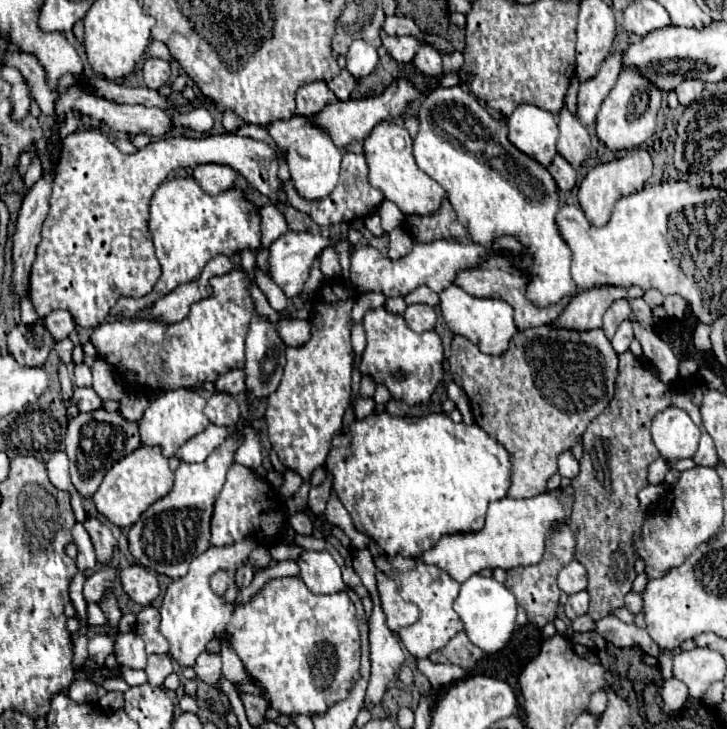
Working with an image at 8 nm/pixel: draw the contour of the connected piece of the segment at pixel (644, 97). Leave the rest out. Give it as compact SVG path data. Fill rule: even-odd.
M622 70L616 86L606 96L602 110L596 118L598 140L612 152L638 148L654 134L660 102L662 102L662 92L652 82L642 78L636 70Z

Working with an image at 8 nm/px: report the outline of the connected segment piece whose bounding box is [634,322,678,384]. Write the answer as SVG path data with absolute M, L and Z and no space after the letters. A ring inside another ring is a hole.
M634 322L634 336L642 344L644 358L656 366L658 378L664 384L674 384L678 378L678 358L674 356L670 344L658 338L652 330L644 330L638 322Z

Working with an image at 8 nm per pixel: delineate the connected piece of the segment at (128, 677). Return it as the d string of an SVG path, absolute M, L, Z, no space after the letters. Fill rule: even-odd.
M122 668L122 678L130 684L130 686L140 686L146 682L146 672L144 670L130 670L130 668Z

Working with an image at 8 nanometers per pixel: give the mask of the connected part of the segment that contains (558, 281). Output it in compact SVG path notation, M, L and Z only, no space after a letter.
M438 86L434 92L430 92L420 106L418 120L420 130L414 138L416 164L446 190L448 200L456 212L456 220L468 230L468 236L484 250L492 250L494 240L500 236L514 236L516 240L520 240L526 252L520 254L494 252L494 254L506 258L510 264L518 266L518 270L528 274L526 296L534 306L546 308L560 302L566 296L574 296L578 292L578 286L570 276L572 250L568 248L556 224L556 214L562 204L558 196L558 186L550 176L550 172L540 162L522 154L514 144L510 144L508 126L498 118L494 118L486 108L482 108L474 98L474 94L470 94L462 86L452 88Z

